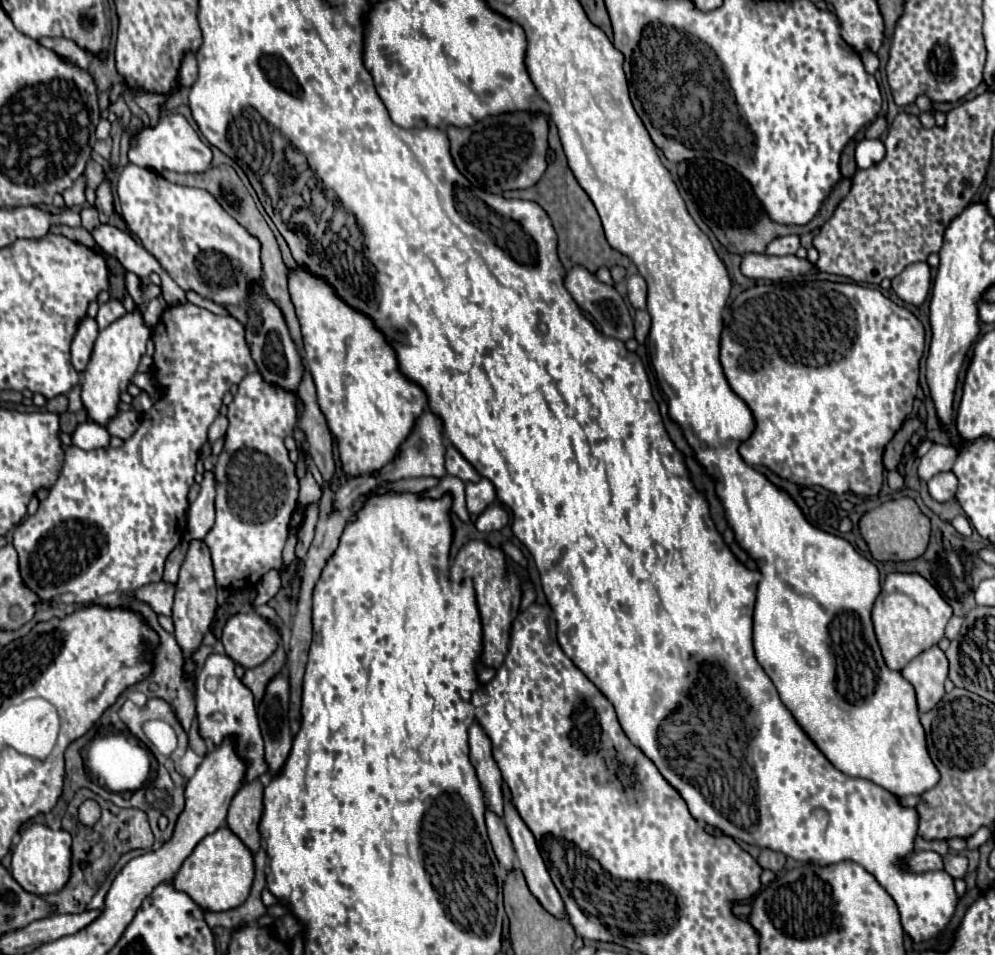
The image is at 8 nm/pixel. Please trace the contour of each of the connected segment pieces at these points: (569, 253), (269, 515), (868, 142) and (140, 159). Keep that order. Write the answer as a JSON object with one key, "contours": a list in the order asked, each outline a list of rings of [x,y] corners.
{"contours":[[[[554,123],[550,127],[550,147],[552,147],[556,159],[548,165],[546,173],[542,175],[542,181],[536,187],[522,189],[522,191],[508,191],[506,195],[516,197],[516,199],[532,199],[550,215],[552,225],[558,233],[558,255],[560,255],[560,261],[562,261],[566,271],[570,271],[576,265],[586,267],[590,273],[596,273],[600,267],[608,267],[608,269],[614,265],[628,267],[630,259],[608,245],[594,203],[590,201],[586,191],[578,185],[574,173],[570,171],[570,167],[566,163],[566,157],[564,157]]],[[[256,371],[242,379],[238,385],[238,393],[234,401],[228,405],[228,431],[224,437],[224,449],[218,455],[214,467],[214,483],[216,483],[216,523],[212,531],[206,535],[204,543],[210,551],[216,585],[226,589],[250,589],[256,587],[264,573],[276,569],[284,573],[282,549],[288,537],[288,527],[292,513],[298,503],[298,477],[294,471],[294,463],[288,459],[288,449],[284,445],[284,437],[292,435],[298,425],[298,399],[294,393],[286,393],[286,389],[278,389],[278,385],[270,385]]],[[[862,139],[856,147],[856,163],[858,169],[868,169],[870,165],[876,165],[884,157],[884,143],[880,139]]],[[[166,115],[154,129],[144,127],[132,141],[130,149],[130,161],[134,165],[152,169],[160,173],[162,169],[178,171],[178,173],[204,173],[212,165],[212,149],[210,145],[202,143],[198,133],[192,129],[192,125],[182,115]]]]}

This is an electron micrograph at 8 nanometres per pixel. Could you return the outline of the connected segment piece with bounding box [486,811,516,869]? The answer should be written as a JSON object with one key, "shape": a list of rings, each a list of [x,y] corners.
{"shape":[[[486,811],[486,827],[488,827],[488,837],[498,861],[504,865],[504,869],[512,869],[516,865],[516,855],[502,817],[498,817],[492,811]]]}

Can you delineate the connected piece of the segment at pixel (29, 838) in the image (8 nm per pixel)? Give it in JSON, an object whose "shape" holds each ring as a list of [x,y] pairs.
{"shape":[[[32,823],[22,831],[20,843],[12,851],[12,877],[20,887],[34,895],[58,893],[70,879],[70,861],[72,861],[72,837],[68,831],[52,831],[46,825]]]}

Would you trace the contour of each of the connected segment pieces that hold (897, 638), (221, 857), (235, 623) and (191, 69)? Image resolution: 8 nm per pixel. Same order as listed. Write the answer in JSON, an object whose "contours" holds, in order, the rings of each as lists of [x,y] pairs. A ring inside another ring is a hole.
{"contours":[[[[890,573],[872,609],[872,623],[888,669],[904,669],[916,655],[930,649],[944,637],[944,627],[952,617],[950,605],[918,573]]],[[[220,827],[206,835],[192,851],[192,855],[182,863],[174,875],[176,889],[188,893],[206,911],[228,911],[246,901],[254,879],[254,861],[250,849],[242,845],[240,837],[230,833],[230,829]]],[[[238,613],[228,619],[222,631],[222,645],[226,653],[244,669],[258,667],[278,647],[278,631],[258,613]]],[[[188,51],[184,54],[178,80],[182,87],[191,87],[198,76],[198,65],[194,53]]]]}

